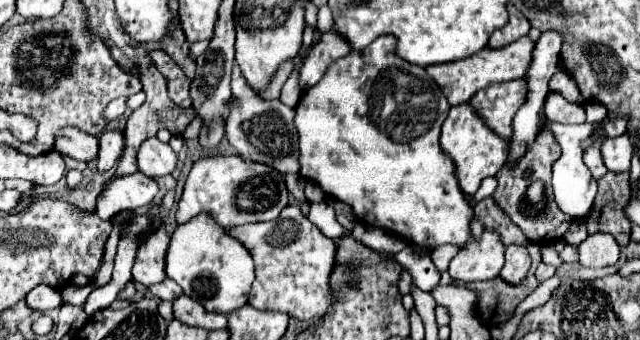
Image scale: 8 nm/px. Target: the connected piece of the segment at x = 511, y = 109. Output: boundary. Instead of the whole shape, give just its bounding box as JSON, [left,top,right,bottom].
[471,78,525,138]

